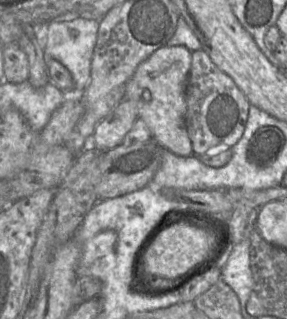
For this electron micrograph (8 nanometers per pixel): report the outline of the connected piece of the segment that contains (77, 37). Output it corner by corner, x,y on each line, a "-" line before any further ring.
81,17
72,20
55,19
47,26
46,43
43,47
47,58
58,60
70,72
74,81
74,91
83,92
90,81
91,62
97,41
100,20

